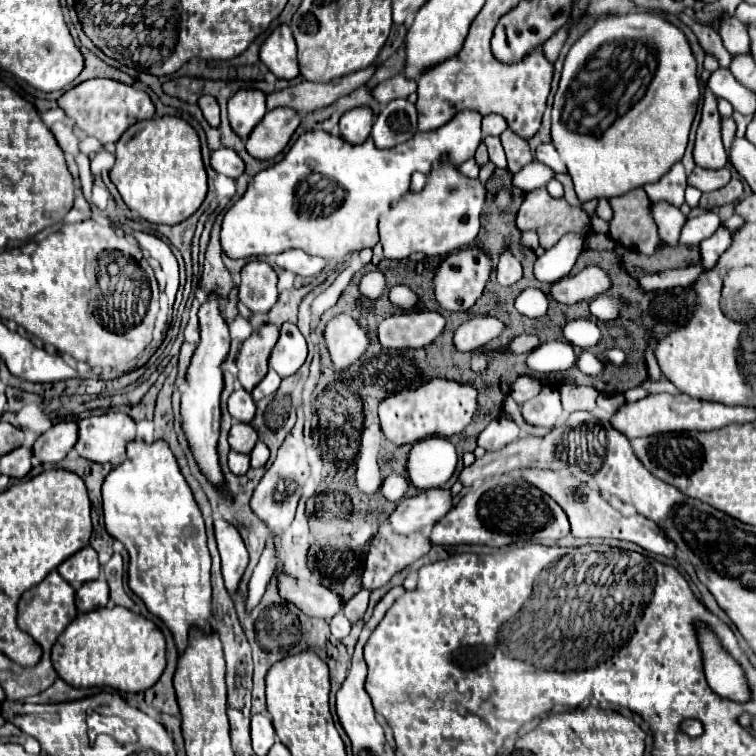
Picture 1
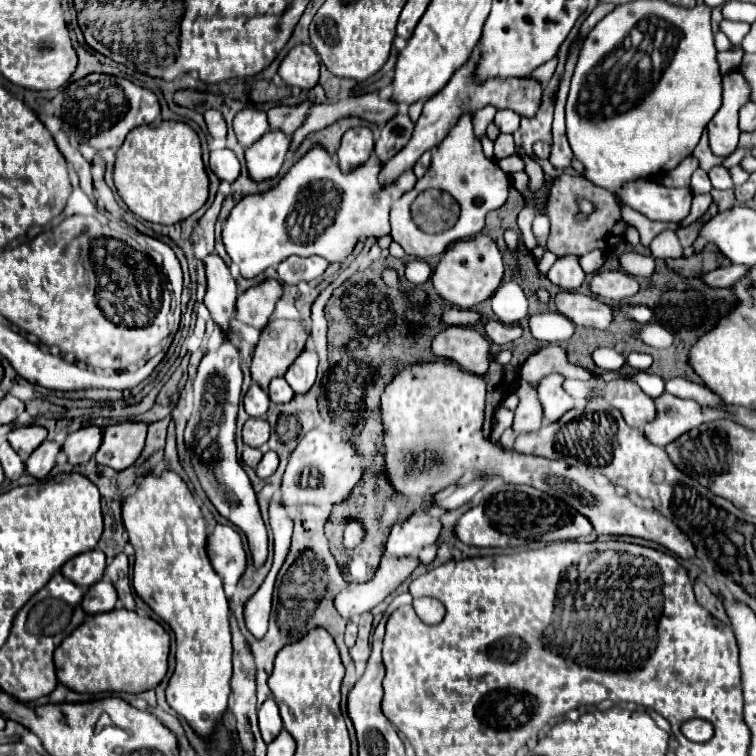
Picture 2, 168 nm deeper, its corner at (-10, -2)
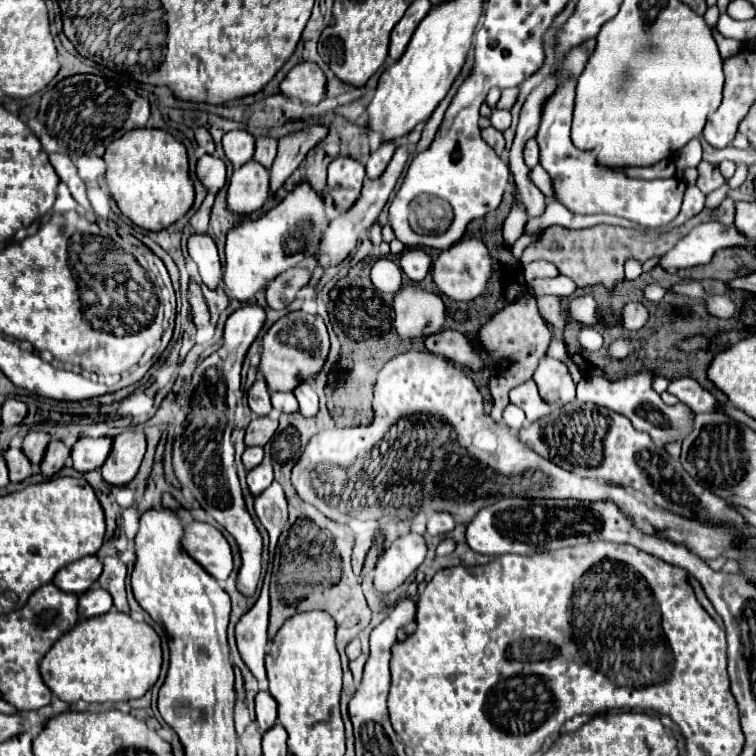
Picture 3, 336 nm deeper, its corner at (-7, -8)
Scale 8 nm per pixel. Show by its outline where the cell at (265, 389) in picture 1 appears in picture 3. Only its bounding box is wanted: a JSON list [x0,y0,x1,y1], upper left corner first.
[271,392,299,414]

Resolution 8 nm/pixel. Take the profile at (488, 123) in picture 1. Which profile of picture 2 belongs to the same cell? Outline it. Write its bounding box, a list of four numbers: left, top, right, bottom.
[494,110,520,134]

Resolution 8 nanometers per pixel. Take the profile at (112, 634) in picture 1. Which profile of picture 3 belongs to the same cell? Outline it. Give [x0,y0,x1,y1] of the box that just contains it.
[41,612,161,702]

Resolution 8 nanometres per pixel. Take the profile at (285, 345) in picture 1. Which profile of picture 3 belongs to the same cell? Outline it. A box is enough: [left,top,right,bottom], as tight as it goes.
[293,382,319,416]

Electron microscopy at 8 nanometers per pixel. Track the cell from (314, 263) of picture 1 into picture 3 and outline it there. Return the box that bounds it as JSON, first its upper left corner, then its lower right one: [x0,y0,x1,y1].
[265,268,311,310]

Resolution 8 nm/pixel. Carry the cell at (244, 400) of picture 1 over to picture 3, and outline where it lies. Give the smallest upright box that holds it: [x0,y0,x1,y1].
[247,374,271,416]

